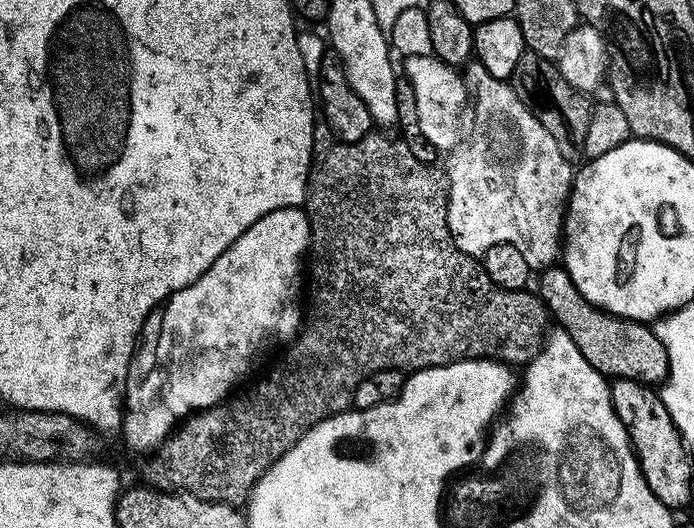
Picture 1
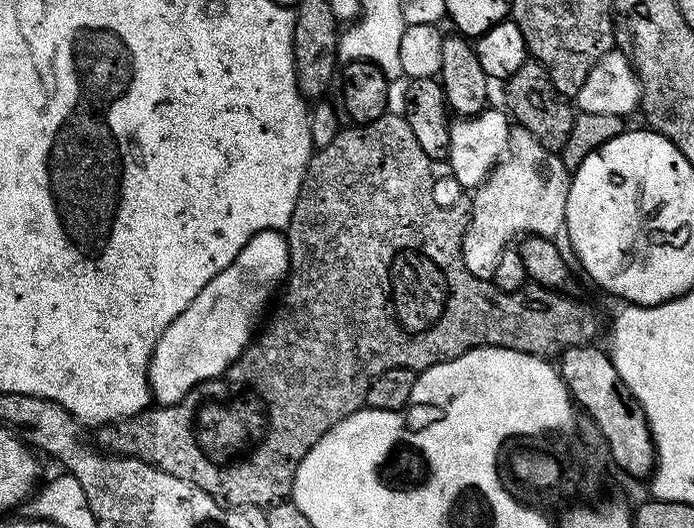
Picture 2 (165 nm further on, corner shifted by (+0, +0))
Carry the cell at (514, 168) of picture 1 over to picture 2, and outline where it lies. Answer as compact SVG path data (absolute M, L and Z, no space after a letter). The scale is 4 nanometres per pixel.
M513 127L508 137L507 155L471 193L472 216L462 242L466 270L483 280L492 280L500 256L513 242L525 236L559 237L564 228L571 185L570 170L559 155L542 146L525 128Z

